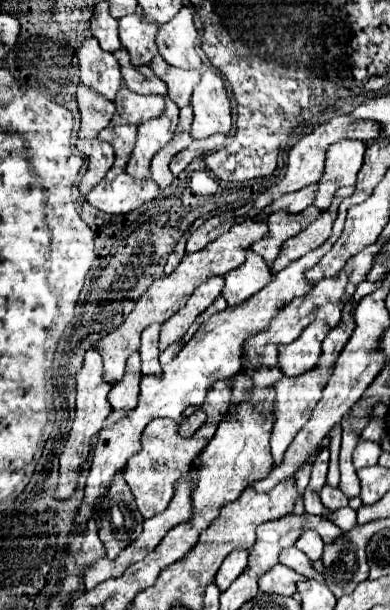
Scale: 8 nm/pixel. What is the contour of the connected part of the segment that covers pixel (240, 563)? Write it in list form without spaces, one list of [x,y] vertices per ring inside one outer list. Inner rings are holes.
[[[245,550],[231,552],[223,560],[223,564],[221,564],[221,568],[219,568],[217,576],[215,576],[215,584],[217,584],[219,592],[225,592],[229,588],[229,584],[245,570],[245,566],[247,566],[247,552]]]

